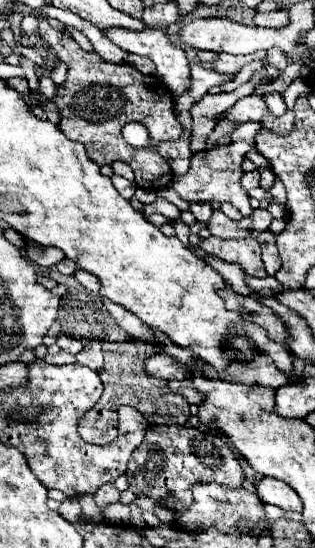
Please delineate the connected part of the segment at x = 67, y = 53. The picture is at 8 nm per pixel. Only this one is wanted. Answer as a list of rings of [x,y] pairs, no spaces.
[[[38,18],[40,24],[40,38],[54,50],[60,62],[68,66],[64,84],[56,86],[58,94],[54,98],[58,110],[60,110],[60,130],[76,142],[82,142],[90,154],[92,160],[96,160],[98,166],[112,164],[114,160],[126,162],[136,176],[136,186],[144,190],[162,190],[170,186],[172,172],[170,166],[160,154],[154,150],[138,150],[124,142],[122,128],[128,122],[142,122],[150,136],[152,144],[156,146],[162,140],[174,140],[180,138],[182,126],[176,120],[174,114],[174,98],[168,94],[168,88],[160,78],[146,76],[138,72],[134,66],[128,64],[110,64],[102,60],[98,54],[84,52],[76,40],[72,40],[70,34],[54,30],[46,18]]]

